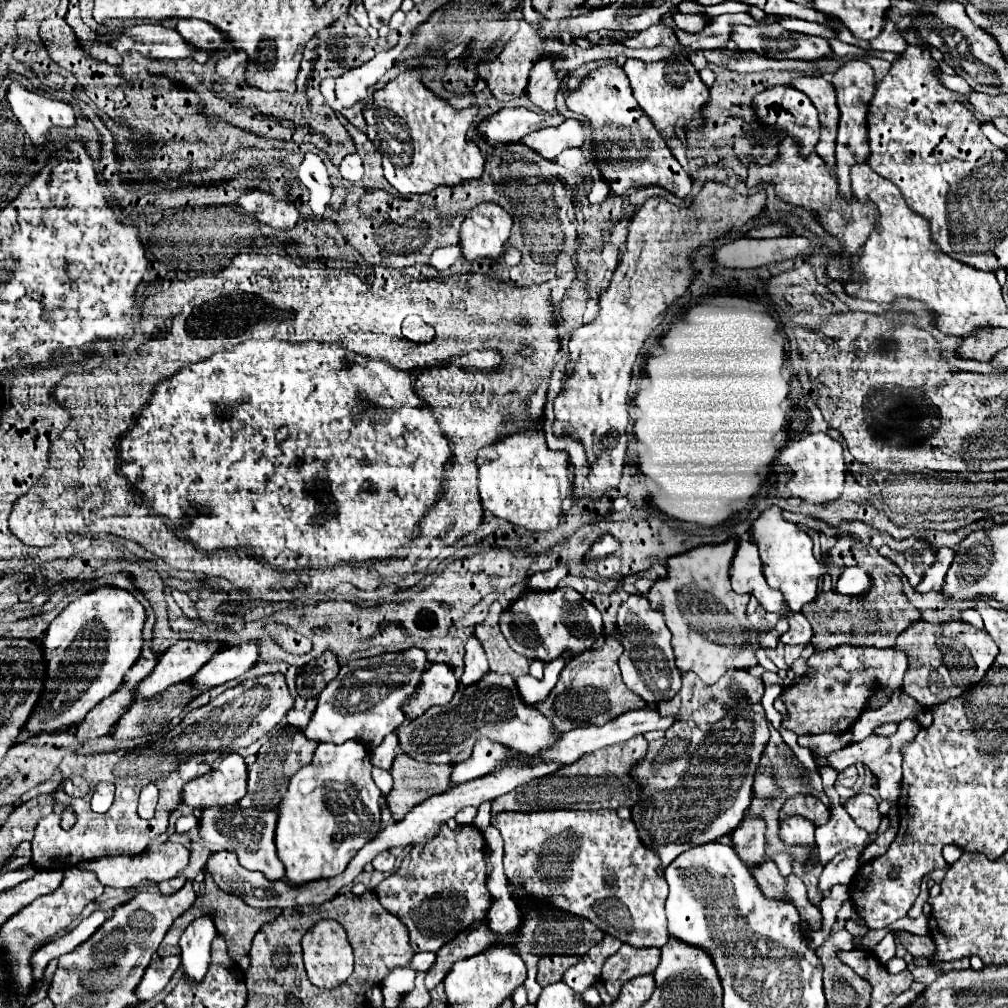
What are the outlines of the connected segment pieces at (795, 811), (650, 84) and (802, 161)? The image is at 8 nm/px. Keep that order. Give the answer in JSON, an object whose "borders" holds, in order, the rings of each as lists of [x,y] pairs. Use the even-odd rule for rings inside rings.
{"borders":[[[[800,793],[796,797],[786,799],[778,813],[778,821],[784,821],[794,815],[808,819],[810,823],[814,823],[814,827],[822,827],[830,819],[830,807],[826,807],[818,797],[810,793]]],[[[678,57],[674,61],[654,61],[646,63],[640,59],[628,59],[624,63],[624,71],[630,79],[630,85],[634,89],[634,97],[640,103],[640,107],[652,117],[654,125],[664,131],[662,137],[674,137],[676,133],[672,127],[676,125],[678,117],[684,117],[684,127],[696,129],[702,123],[700,109],[704,107],[704,101],[708,97],[708,87],[702,83],[698,71],[688,61],[688,57]]],[[[792,137],[782,139],[778,145],[778,155],[776,161],[768,163],[768,165],[758,165],[758,163],[750,163],[748,165],[748,187],[754,187],[758,183],[774,183],[776,185],[776,193],[780,199],[792,203],[792,205],[800,205],[804,209],[810,209],[818,215],[820,223],[832,233],[842,237],[842,241],[846,243],[846,251],[828,263],[828,277],[832,279],[840,279],[840,281],[848,281],[850,273],[852,273],[852,255],[860,255],[862,253],[862,245],[866,243],[868,235],[874,229],[874,219],[870,219],[870,207],[866,207],[866,203],[860,203],[856,197],[852,199],[844,199],[840,195],[840,185],[838,185],[838,177],[836,171],[830,171],[828,163],[816,155],[816,151],[812,151],[808,157],[802,157],[800,153],[800,143]]]]}

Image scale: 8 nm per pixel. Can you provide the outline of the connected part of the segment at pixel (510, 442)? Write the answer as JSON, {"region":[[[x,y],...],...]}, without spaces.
{"region":[[[542,427],[522,429],[504,435],[494,445],[478,451],[478,487],[486,511],[528,531],[552,531],[562,515],[562,501],[572,487],[574,467],[566,451],[552,451],[546,445]]]}

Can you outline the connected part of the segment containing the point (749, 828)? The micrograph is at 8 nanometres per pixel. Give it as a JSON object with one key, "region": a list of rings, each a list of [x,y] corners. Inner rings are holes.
{"region":[[[744,817],[740,827],[732,833],[734,849],[738,851],[738,857],[750,867],[750,863],[758,863],[758,859],[764,859],[764,839],[766,839],[766,821],[764,817]]]}

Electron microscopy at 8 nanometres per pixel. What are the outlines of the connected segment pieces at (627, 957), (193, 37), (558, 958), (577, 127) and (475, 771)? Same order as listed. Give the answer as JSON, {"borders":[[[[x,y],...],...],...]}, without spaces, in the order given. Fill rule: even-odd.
{"borders":[[[[622,945],[610,955],[602,967],[602,983],[612,999],[618,997],[620,985],[636,975],[653,974],[660,961],[660,949],[656,947],[630,947]]],[[[178,19],[174,29],[184,39],[190,39],[192,43],[198,43],[198,47],[222,47],[224,49],[224,45],[226,45],[226,35],[222,31],[218,31],[218,27],[214,27],[208,21]]],[[[544,955],[540,961],[538,961],[538,975],[536,975],[536,981],[542,985],[542,987],[548,987],[552,983],[558,983],[562,981],[562,975],[568,967],[576,965],[580,961],[578,955]]],[[[566,119],[562,125],[546,127],[530,135],[528,139],[520,139],[520,143],[532,147],[546,159],[558,157],[568,147],[582,147],[586,141],[586,123],[580,119]]],[[[480,737],[474,745],[472,757],[466,763],[454,765],[450,781],[452,785],[462,785],[462,783],[468,783],[470,779],[478,779],[486,773],[492,773],[492,769],[510,755],[512,755],[510,749],[500,747],[498,743],[490,743],[487,737]]]]}

